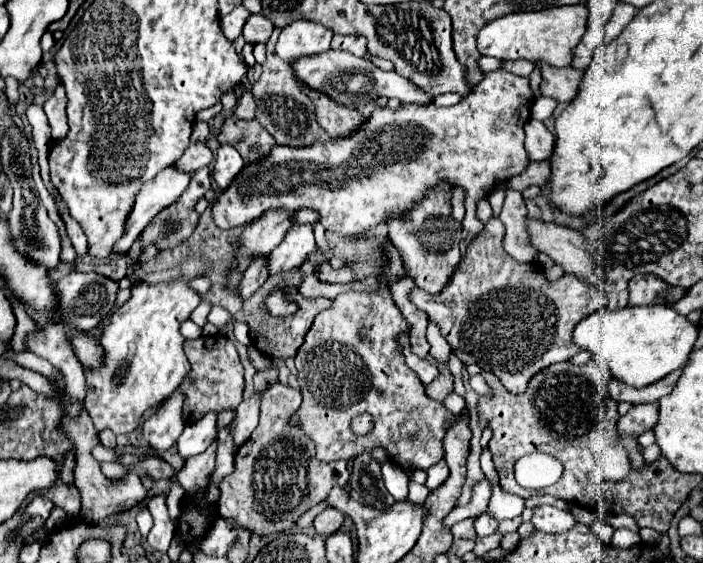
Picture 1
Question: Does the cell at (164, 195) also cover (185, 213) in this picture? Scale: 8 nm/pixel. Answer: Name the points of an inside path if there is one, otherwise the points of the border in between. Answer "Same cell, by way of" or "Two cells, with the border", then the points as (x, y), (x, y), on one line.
Two cells, with the border (139, 237), (142, 230), (160, 210), (171, 206), (189, 188), (193, 173)

